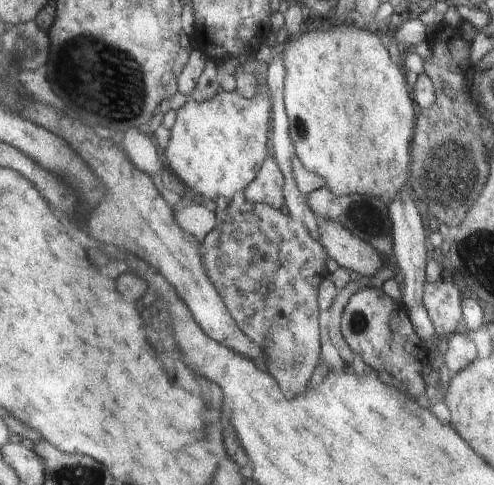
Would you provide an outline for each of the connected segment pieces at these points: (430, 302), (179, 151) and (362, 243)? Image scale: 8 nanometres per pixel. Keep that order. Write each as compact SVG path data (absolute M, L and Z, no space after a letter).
M425 278L423 305L433 322L437 338L448 338L456 328L460 328L458 320L463 320L462 312L460 312L460 292L456 285L448 284L445 278L440 278L431 284L428 284Z
M263 87L251 99L244 98L238 91L222 91L216 98L198 103L190 98L184 110L178 111L178 122L172 134L172 144L168 150L168 158L172 160L174 170L180 178L190 184L196 192L214 201L227 198L231 202L238 192L245 188L257 177L261 166L268 156L268 126L270 126L270 110L273 102L267 88Z
M318 218L320 242L329 251L330 258L345 269L362 274L363 278L372 279L383 267L380 253L365 239L358 238L340 223L329 218Z

